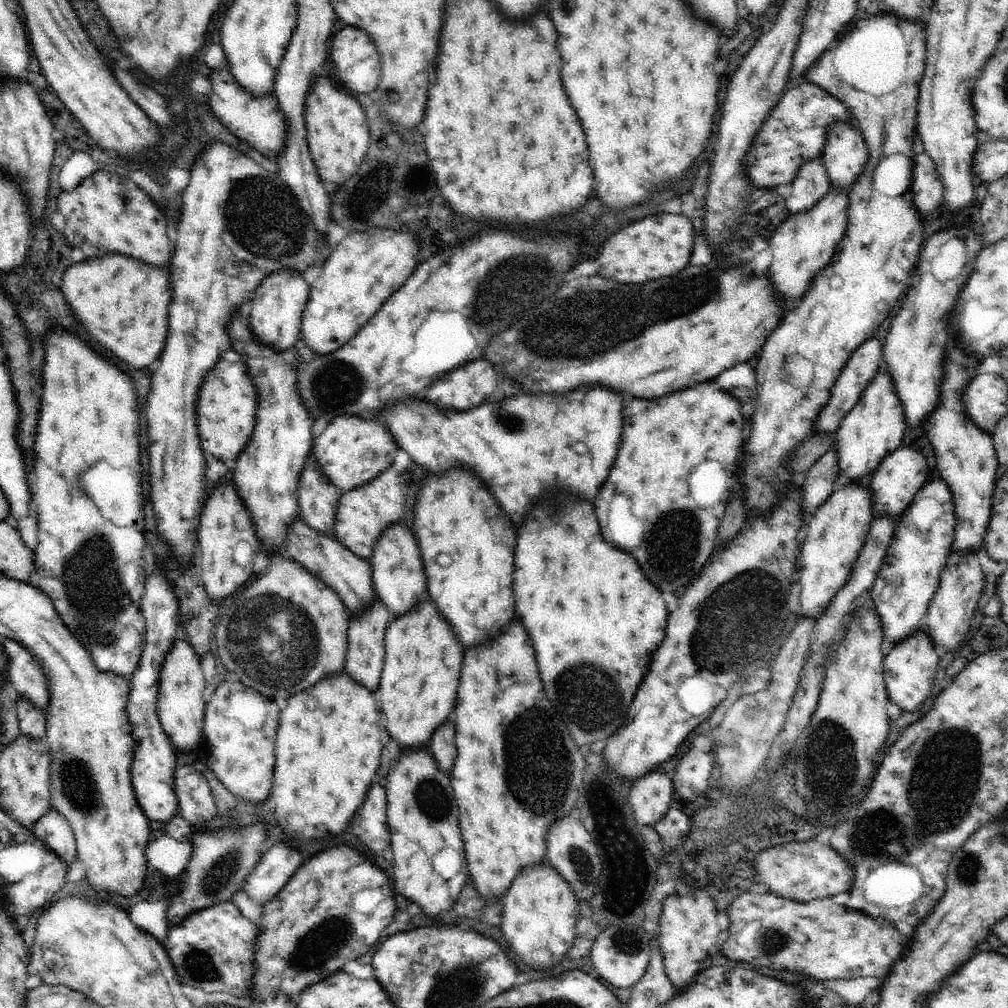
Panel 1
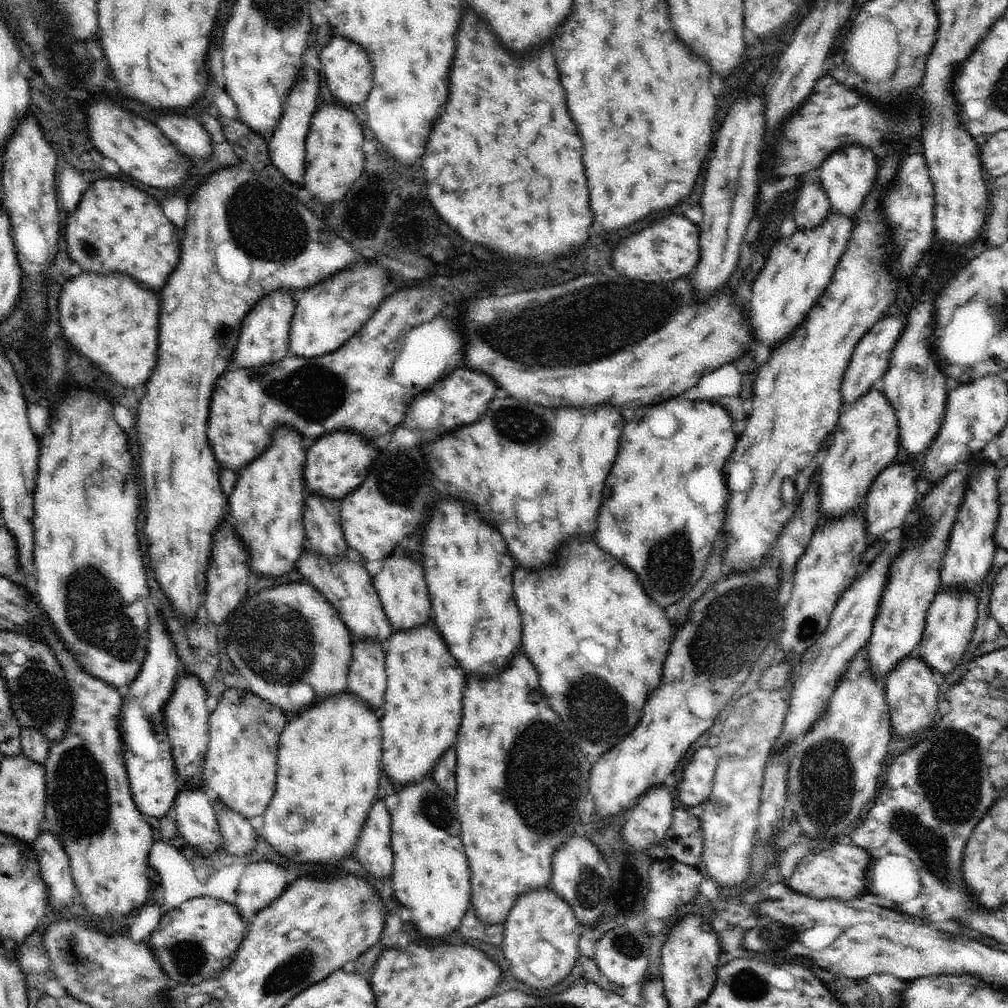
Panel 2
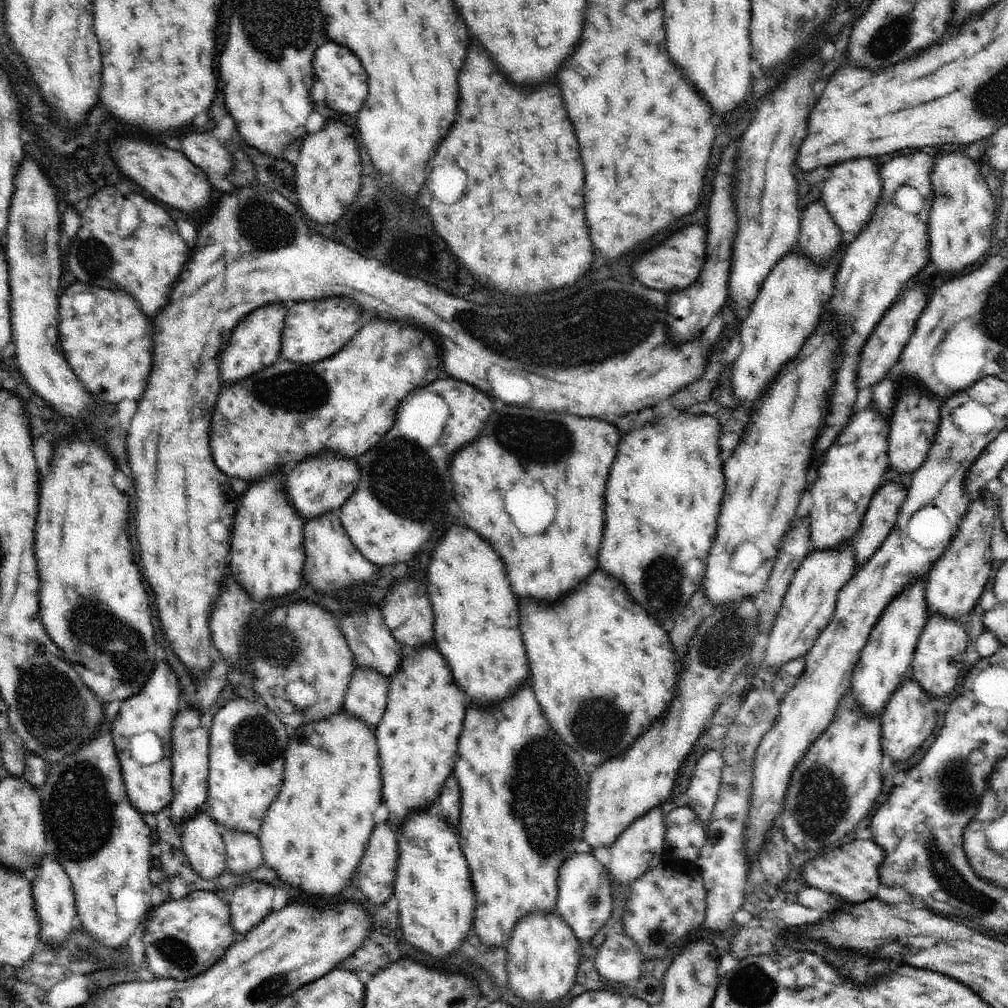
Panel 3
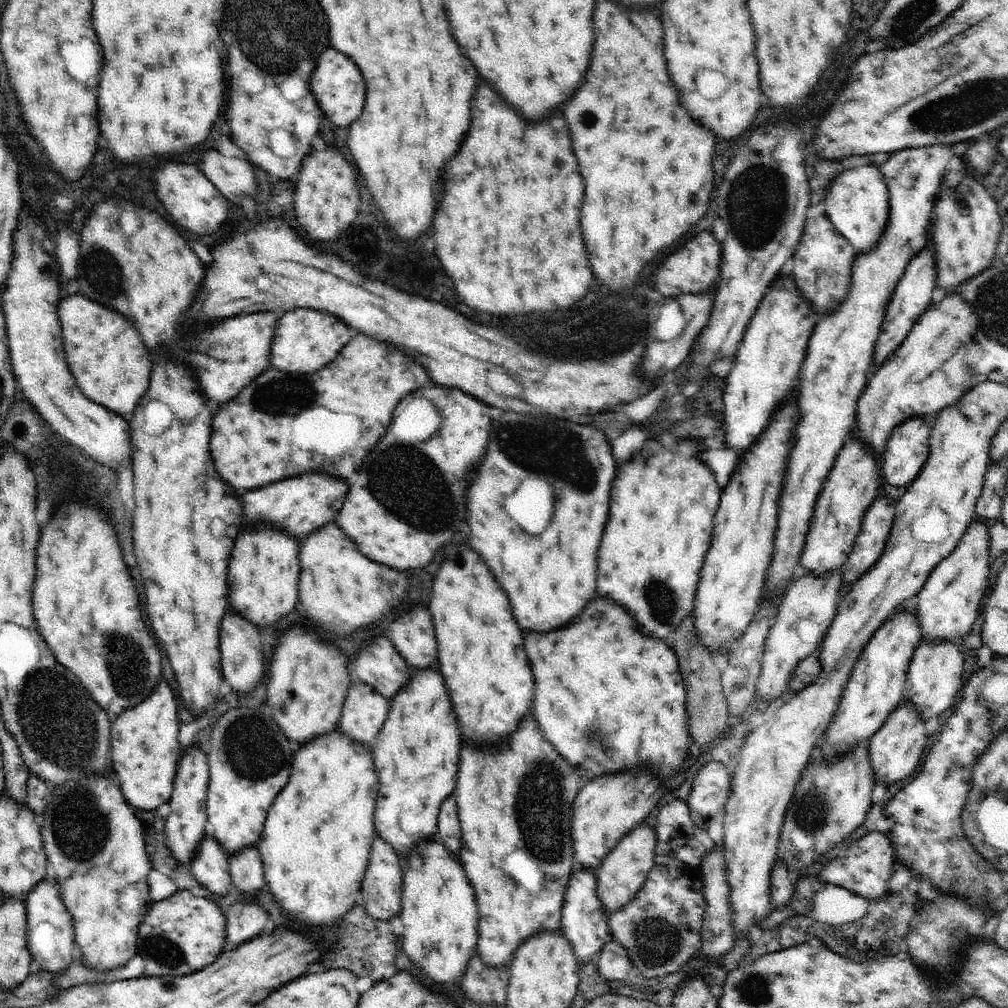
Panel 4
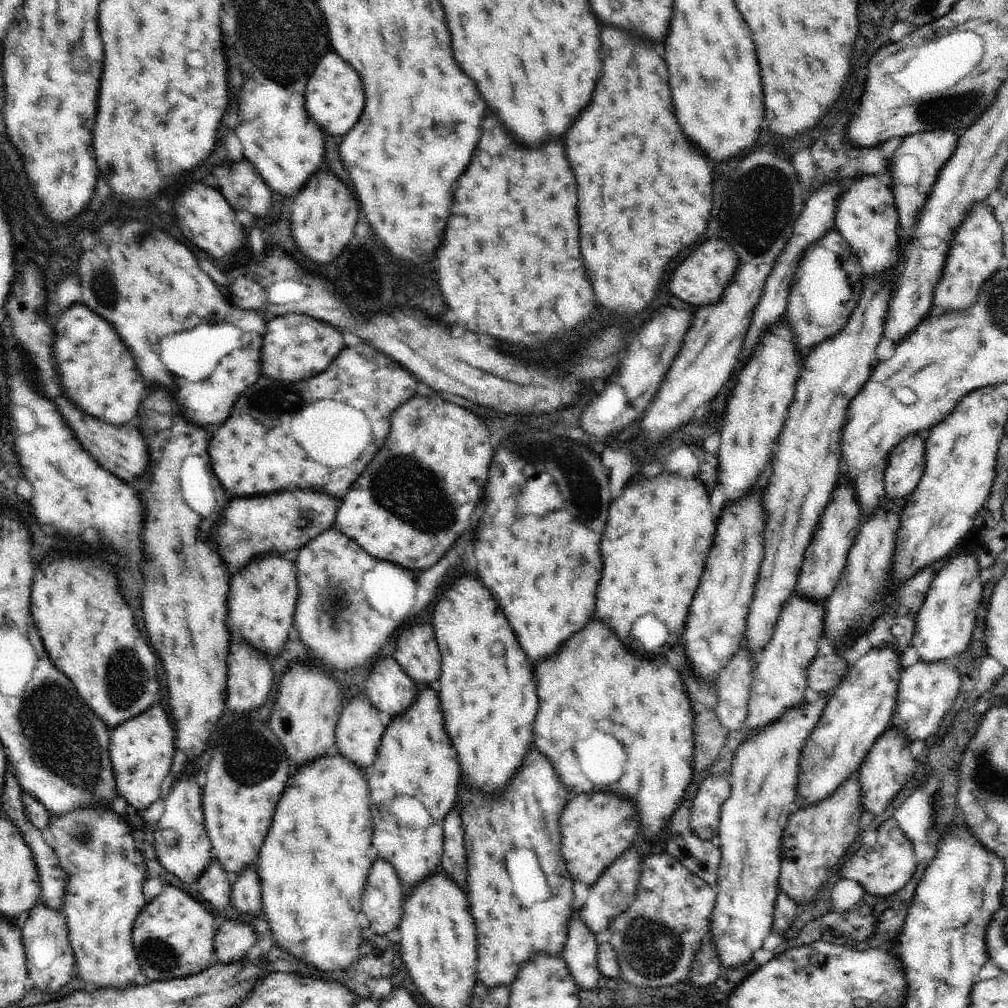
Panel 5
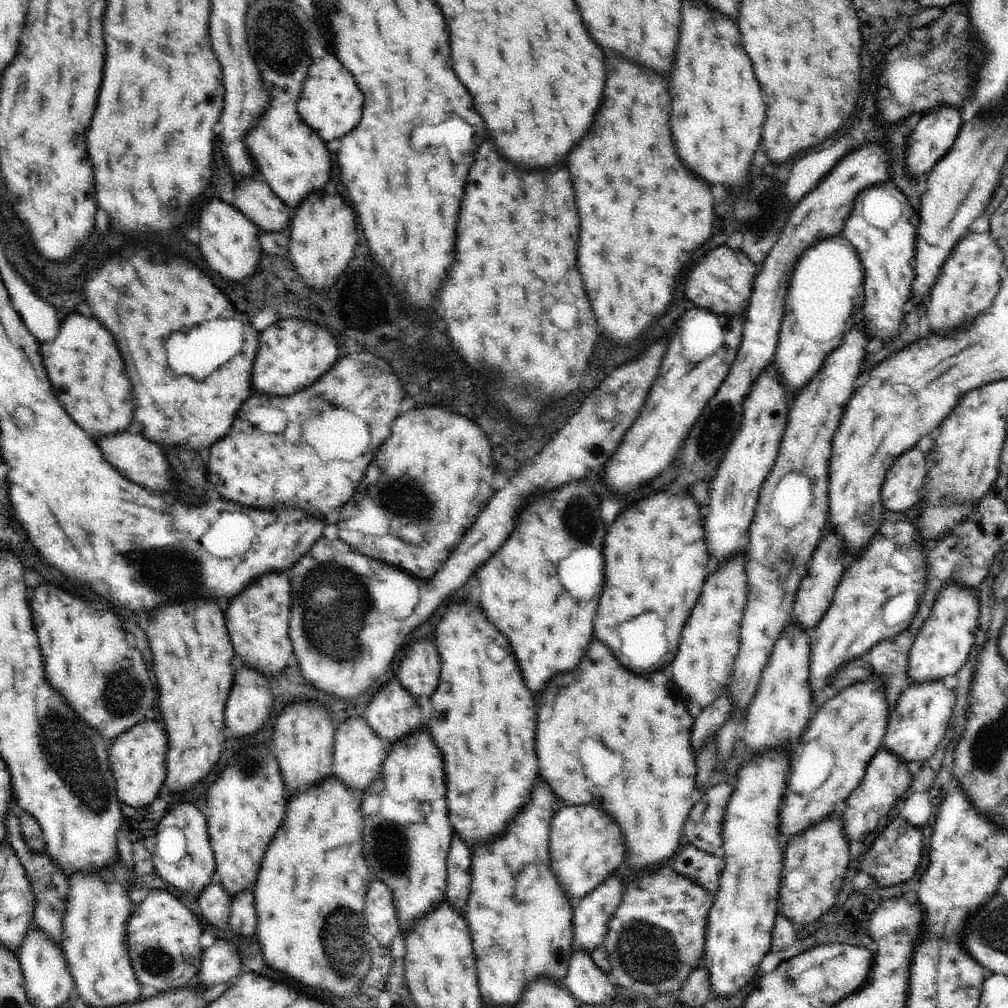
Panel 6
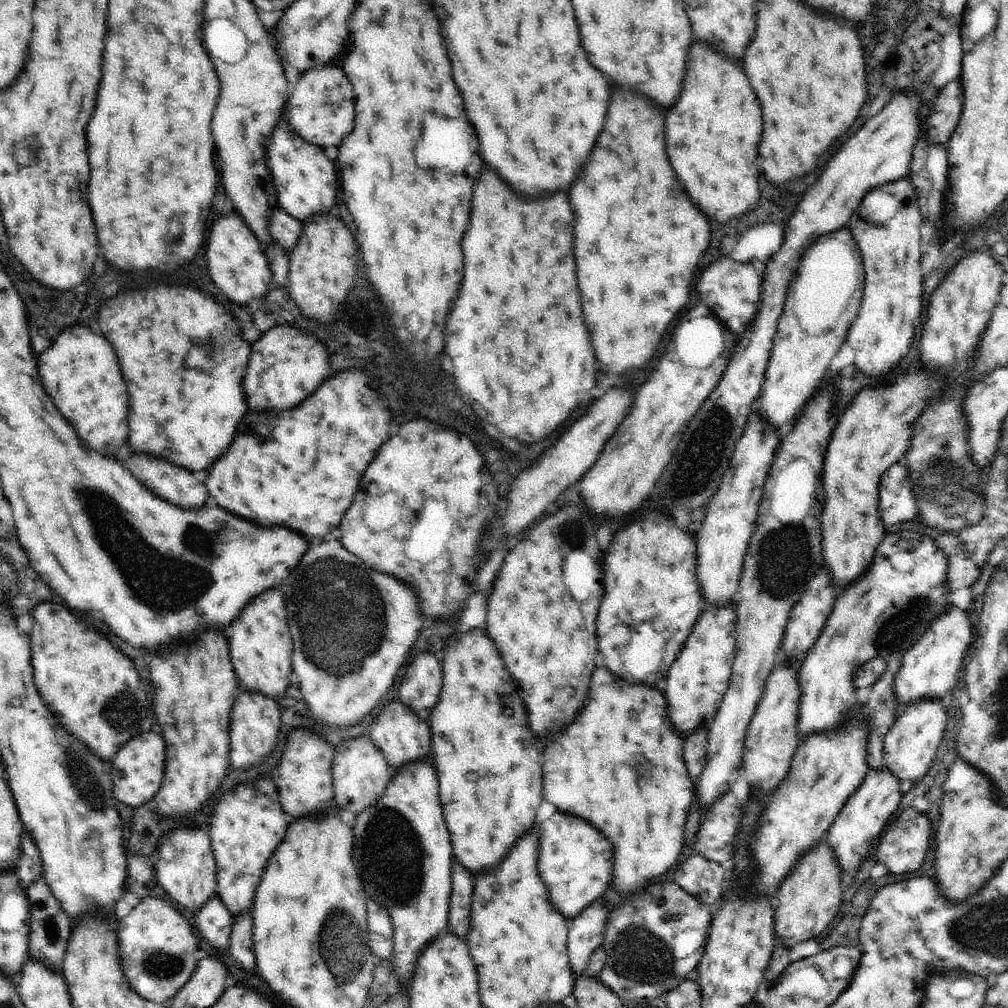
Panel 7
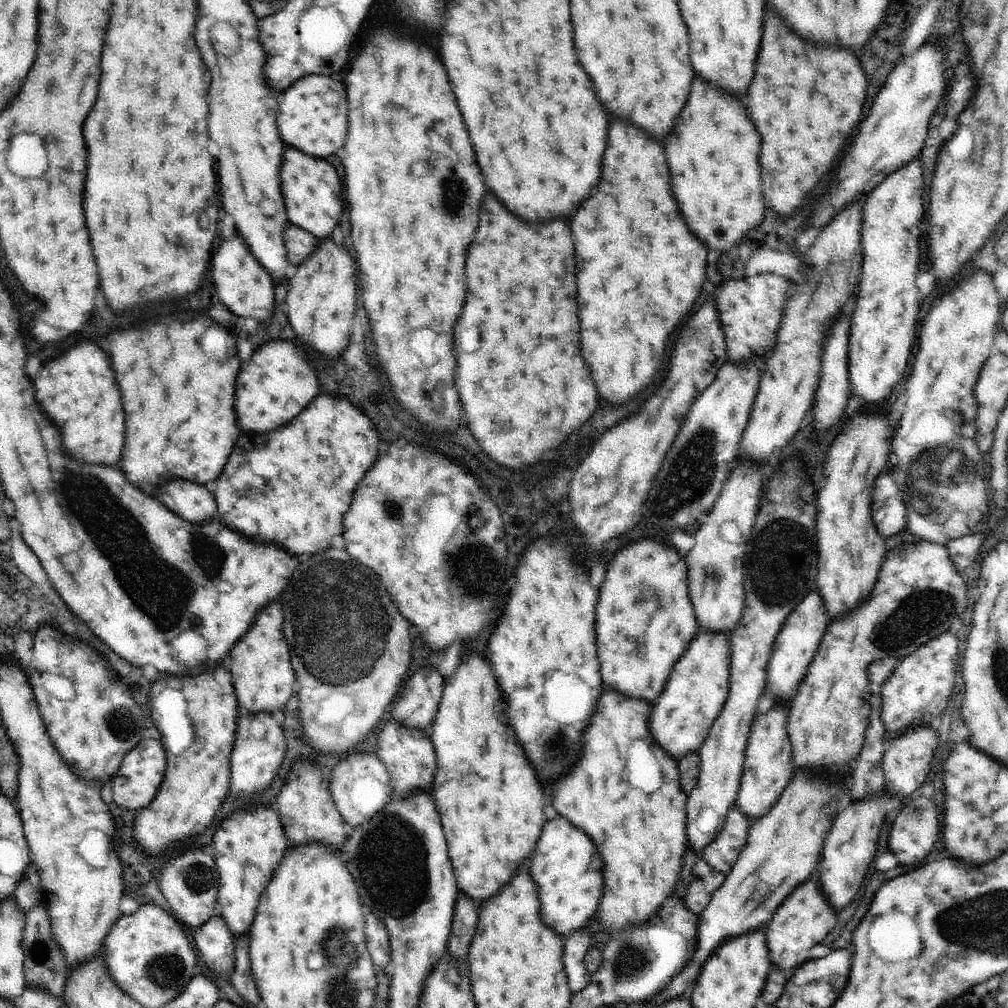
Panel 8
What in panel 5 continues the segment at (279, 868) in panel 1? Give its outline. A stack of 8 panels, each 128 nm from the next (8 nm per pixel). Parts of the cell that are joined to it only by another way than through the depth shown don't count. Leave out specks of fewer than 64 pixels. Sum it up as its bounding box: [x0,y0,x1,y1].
[210,913,256,966]

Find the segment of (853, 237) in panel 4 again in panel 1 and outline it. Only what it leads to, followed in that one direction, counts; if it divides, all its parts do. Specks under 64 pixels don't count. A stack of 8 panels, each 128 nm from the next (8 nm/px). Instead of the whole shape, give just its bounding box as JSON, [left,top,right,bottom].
[822,124,870,192]

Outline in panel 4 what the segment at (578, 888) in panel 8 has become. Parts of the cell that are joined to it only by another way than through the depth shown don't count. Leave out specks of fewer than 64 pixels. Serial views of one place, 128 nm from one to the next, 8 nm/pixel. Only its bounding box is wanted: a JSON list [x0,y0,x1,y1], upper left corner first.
[572,770,662,871]

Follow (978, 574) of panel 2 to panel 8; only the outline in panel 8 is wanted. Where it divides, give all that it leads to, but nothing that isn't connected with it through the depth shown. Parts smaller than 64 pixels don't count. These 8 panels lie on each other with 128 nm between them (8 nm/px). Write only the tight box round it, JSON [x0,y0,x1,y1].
[879,630,960,739]

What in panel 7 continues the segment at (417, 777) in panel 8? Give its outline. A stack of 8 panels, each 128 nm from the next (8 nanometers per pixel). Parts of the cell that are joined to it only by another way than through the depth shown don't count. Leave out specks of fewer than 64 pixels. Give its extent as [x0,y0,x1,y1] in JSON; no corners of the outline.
[369,698,432,770]

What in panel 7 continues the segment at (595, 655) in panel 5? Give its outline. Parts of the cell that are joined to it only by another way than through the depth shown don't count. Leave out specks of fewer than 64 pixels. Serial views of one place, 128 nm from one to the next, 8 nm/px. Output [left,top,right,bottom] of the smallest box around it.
[544,666,694,898]

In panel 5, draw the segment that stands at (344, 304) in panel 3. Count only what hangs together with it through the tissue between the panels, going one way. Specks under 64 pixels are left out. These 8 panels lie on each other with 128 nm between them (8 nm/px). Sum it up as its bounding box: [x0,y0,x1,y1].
[261,313,344,382]

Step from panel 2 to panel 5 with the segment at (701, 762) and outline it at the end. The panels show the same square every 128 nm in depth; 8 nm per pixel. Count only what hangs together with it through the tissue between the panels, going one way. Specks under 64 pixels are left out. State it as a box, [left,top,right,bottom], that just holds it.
[690,776,731,840]

